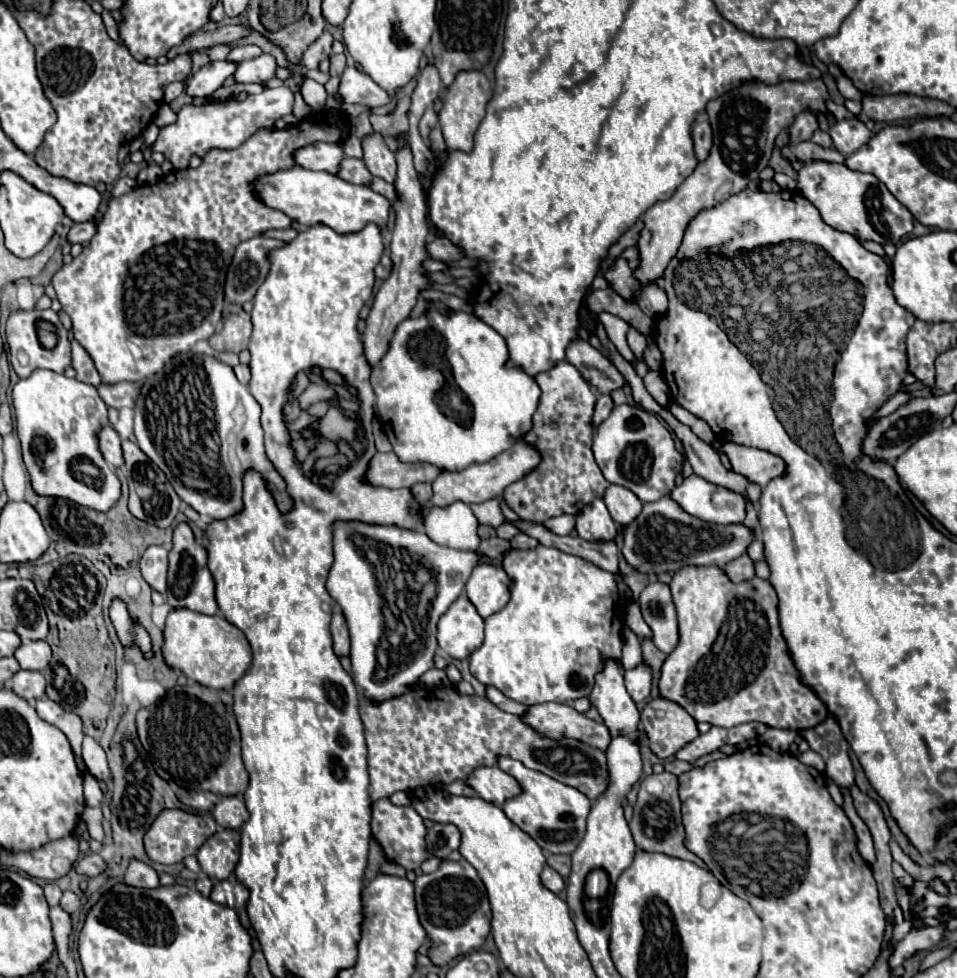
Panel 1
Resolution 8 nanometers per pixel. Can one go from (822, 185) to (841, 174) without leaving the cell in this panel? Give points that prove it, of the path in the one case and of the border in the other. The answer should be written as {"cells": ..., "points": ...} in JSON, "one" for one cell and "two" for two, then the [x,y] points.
{"cells":"one","points":[[833,185]]}

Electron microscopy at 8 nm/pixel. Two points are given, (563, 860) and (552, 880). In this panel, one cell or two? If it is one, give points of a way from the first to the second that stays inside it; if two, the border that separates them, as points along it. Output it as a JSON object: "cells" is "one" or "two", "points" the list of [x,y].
{"cells":"two","points":[[546,864],[549,865],[549,867],[555,869],[555,871],[557,871],[557,873],[559,873],[559,875],[561,875],[561,877],[565,881]]}

